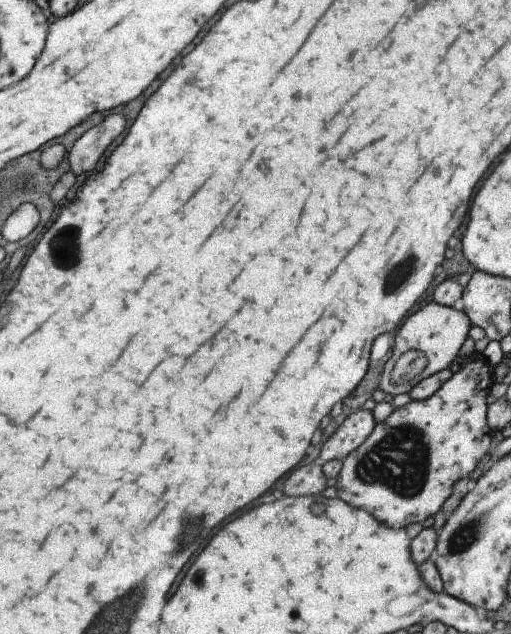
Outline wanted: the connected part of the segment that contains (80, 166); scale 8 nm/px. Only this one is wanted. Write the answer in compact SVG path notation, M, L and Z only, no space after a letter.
M109 115L99 127L89 129L81 139L78 139L68 153L70 170L75 175L87 173L107 151L107 147L125 131L125 119L121 115Z

